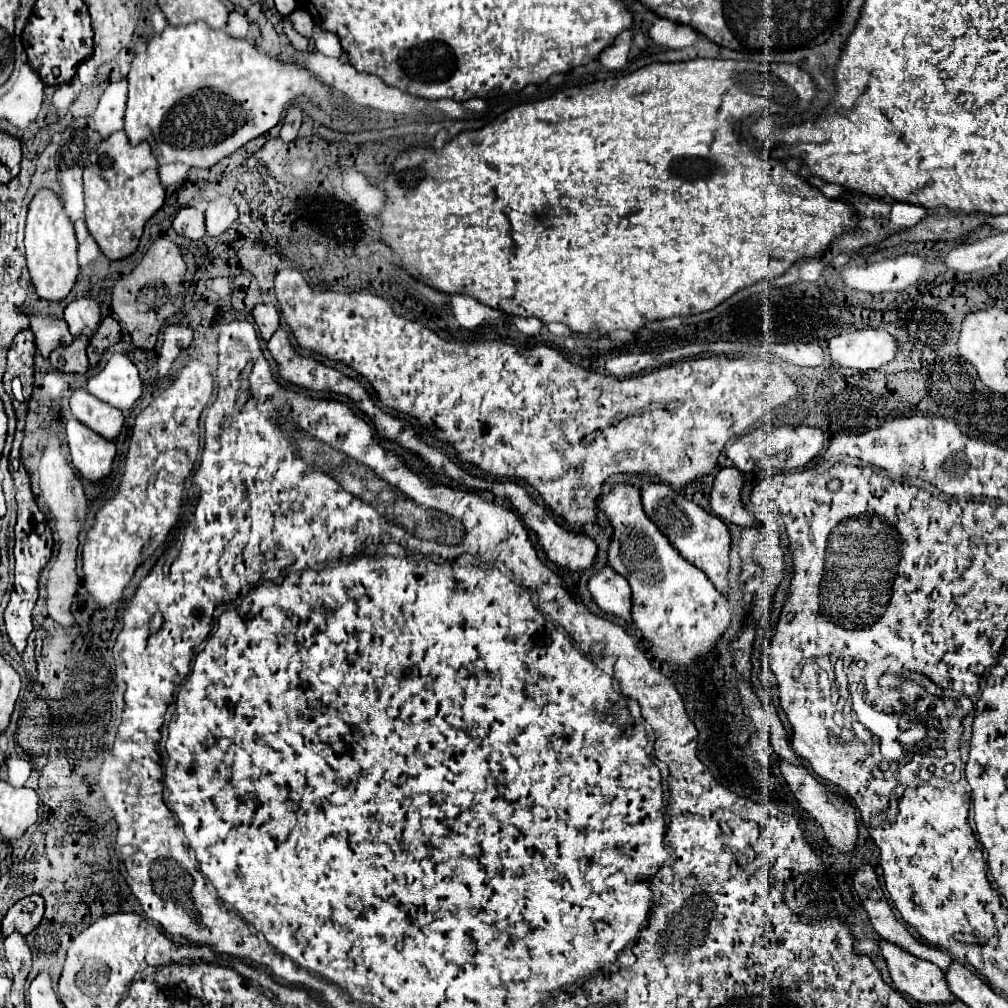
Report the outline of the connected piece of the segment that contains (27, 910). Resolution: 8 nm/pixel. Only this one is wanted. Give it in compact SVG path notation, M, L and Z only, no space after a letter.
M28 895L14 903L4 921L2 921L2 933L4 937L18 931L22 935L28 935L42 919L44 915L44 899L40 895Z

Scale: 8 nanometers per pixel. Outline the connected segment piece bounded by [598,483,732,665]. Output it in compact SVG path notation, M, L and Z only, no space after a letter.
M628 483L612 485L610 493L598 499L598 511L604 513L606 521L614 529L612 543L608 549L608 563L614 567L632 589L632 621L642 629L644 637L652 643L652 651L660 659L670 659L680 665L690 665L696 657L708 655L714 649L720 635L730 625L730 605L726 597L710 583L710 579L692 563L688 563L680 553L668 543L668 539L658 531L658 527L646 519L640 503L640 491Z

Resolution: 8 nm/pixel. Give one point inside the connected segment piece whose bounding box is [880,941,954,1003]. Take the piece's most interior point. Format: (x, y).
(921, 980)

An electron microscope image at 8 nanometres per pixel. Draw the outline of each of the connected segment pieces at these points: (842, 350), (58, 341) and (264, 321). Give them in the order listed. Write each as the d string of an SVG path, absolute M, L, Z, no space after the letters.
M854 331L828 341L832 363L858 371L878 369L896 355L896 341L886 331Z
M30 313L30 329L34 331L36 347L44 357L50 355L52 349L60 345L68 345L74 341L74 337L68 331L68 325L64 319L56 319L50 315L38 315Z
M266 301L266 303L260 303L252 309L252 315L254 315L254 321L260 329L260 335L264 341L268 341L272 337L272 333L278 329L280 325L280 313L278 309L274 307L274 303Z

